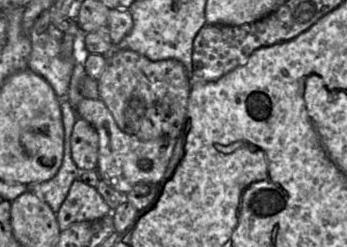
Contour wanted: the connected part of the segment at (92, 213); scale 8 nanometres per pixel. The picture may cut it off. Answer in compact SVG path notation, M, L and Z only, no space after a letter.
M76 179L56 213L60 231L72 224L82 221L93 221L112 213L95 187Z

